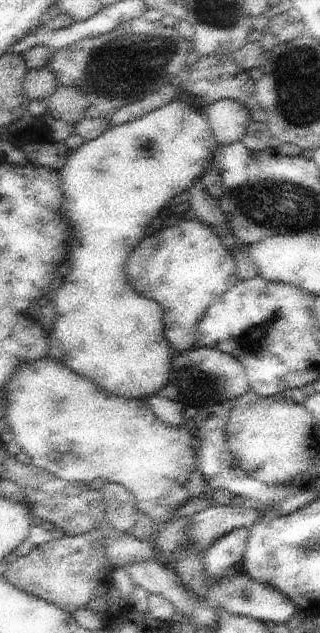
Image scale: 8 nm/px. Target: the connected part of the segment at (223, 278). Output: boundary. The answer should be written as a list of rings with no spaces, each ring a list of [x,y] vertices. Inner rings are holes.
[[[195,216],[141,240],[126,262],[130,286],[163,306],[166,338],[175,352],[186,352],[198,343],[198,326],[206,310],[236,284],[234,256],[214,229]]]

